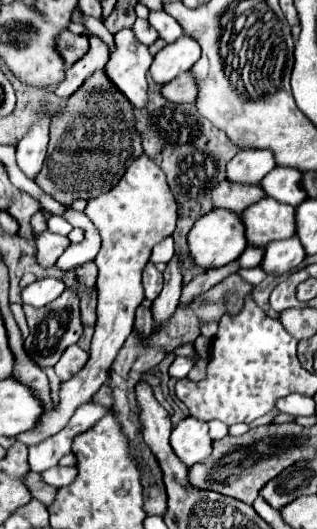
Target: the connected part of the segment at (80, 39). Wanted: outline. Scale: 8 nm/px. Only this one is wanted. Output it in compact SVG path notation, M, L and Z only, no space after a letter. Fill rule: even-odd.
M65 30L61 32L57 46L61 56L65 58L65 64L73 66L79 58L83 58L83 54L87 54L89 38L85 34L73 34L71 30Z

